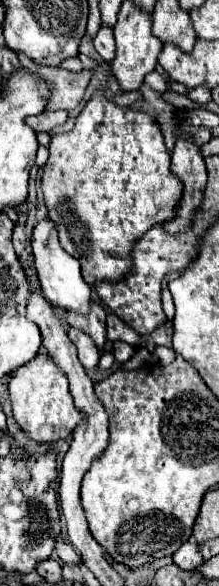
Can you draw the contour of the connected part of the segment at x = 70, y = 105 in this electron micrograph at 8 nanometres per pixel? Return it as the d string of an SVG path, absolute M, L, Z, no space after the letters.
M19 53L19 61L25 69L31 69L35 73L39 73L41 77L49 79L55 87L51 91L51 97L49 97L49 103L47 103L47 109L49 111L59 111L59 109L65 109L65 111L71 111L79 105L79 101L83 99L85 95L85 89L89 85L89 79L91 79L91 71L83 69L79 73L73 73L73 71L65 71L65 69L47 69L47 67L39 67L35 65L27 55Z

